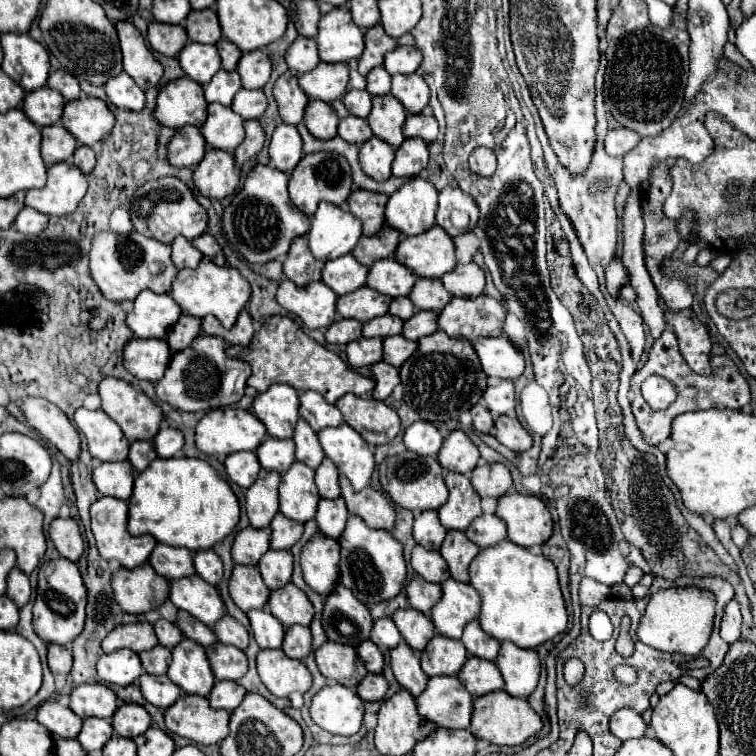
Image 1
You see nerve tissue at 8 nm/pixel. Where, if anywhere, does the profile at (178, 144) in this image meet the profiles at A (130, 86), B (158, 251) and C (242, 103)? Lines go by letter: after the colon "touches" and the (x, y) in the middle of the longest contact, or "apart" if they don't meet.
A: apart
B: apart
C: apart

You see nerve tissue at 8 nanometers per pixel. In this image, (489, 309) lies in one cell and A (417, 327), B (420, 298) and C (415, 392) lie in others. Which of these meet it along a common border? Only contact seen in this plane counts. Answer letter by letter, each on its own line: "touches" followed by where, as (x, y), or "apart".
A: touches (437, 320)
B: touches (446, 303)
C: touches (453, 336)

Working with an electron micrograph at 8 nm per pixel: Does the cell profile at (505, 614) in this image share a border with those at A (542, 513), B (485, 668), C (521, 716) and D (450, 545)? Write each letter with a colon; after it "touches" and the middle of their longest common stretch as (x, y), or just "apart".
A: touches (519, 545)
B: apart
C: apart
D: touches (469, 565)

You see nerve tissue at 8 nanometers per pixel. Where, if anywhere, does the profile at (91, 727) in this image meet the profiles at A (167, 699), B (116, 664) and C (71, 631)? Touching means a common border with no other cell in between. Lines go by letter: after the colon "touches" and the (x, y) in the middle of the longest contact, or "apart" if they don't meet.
A: apart
B: apart
C: apart

